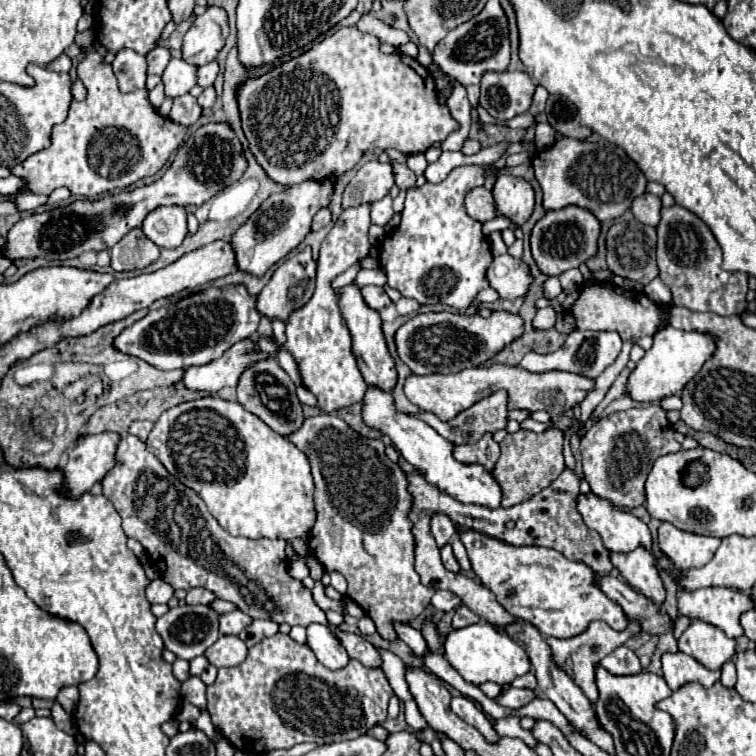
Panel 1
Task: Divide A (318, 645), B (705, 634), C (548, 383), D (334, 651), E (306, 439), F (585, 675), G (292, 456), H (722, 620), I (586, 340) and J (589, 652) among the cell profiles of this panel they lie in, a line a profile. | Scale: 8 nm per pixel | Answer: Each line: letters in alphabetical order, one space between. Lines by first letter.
A D
B
C
E
F J
G
H
I

